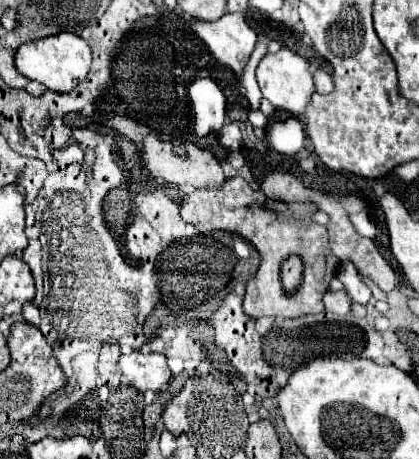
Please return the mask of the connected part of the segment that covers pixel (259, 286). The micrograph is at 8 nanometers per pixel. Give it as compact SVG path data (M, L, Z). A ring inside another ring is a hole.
M227 178L223 186L209 190L195 190L185 196L179 208L179 214L185 222L193 224L199 232L227 230L247 238L261 254L261 266L251 282L247 282L245 292L245 314L251 318L261 316L281 316L297 318L303 314L317 314L323 310L323 294L329 290L331 278L337 274L333 264L339 264L339 258L331 254L327 228L311 220L317 212L313 202L279 202L265 198L265 204L257 202L257 192L243 178ZM295 214L295 218L293 218ZM297 254L303 264L303 280L297 288L297 294L287 294L281 282L281 264L287 256Z

